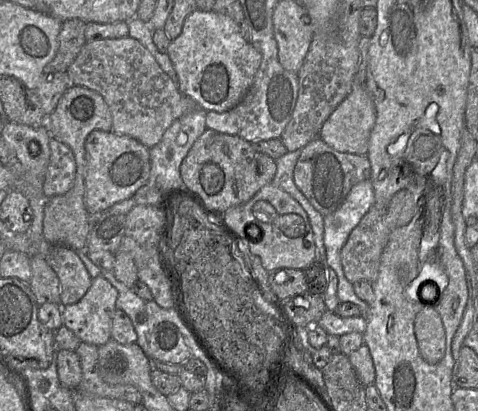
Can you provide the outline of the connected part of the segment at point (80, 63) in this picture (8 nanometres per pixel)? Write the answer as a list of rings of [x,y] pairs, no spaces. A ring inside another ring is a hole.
[[[129,36],[86,42],[67,74],[70,85],[94,90],[104,98],[112,115],[113,132],[132,137],[149,149],[176,119],[199,108],[196,101],[179,91],[142,43]]]

